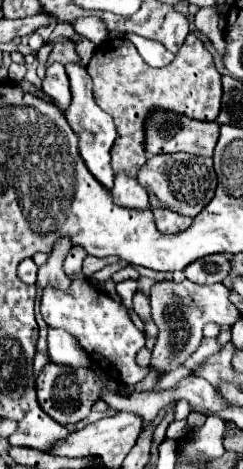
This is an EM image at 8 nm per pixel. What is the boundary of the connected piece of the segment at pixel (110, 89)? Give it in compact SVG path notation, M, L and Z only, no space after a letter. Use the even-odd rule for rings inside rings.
M192 32L176 52L176 58L164 68L148 66L138 54L136 46L126 38L110 38L96 48L88 66L88 74L94 80L94 98L98 106L114 118L118 130L118 138L112 146L112 170L116 174L124 172L126 176L136 178L138 170L146 164L148 154L144 122L154 110L168 110L200 122L216 120L220 110L222 76L214 68L212 56L204 48L202 40Z

